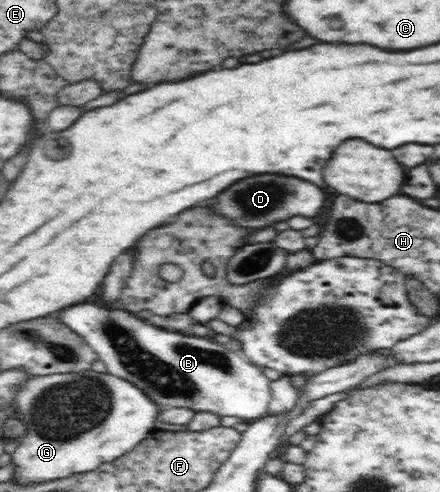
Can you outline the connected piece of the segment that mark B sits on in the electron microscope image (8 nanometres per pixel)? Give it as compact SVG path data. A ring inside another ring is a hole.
M79 303L58 313L61 321L83 338L115 377L142 389L157 405L197 412L232 415L242 421L257 420L268 413L271 380L241 350L227 351L220 343L187 337L149 325L127 311L111 311L93 303Z

